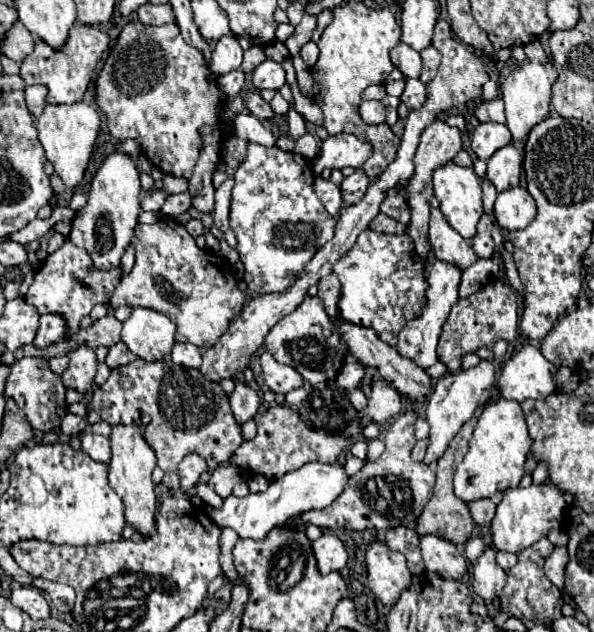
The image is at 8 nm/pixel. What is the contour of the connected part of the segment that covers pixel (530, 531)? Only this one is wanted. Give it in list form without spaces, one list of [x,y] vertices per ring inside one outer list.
[[[553,483],[529,485],[527,489],[521,489],[521,487],[507,489],[503,493],[501,503],[497,505],[497,513],[491,525],[493,547],[499,551],[519,553],[521,549],[533,545],[543,535],[547,535],[547,531],[559,527],[565,513],[567,513],[567,503],[563,499],[563,491],[559,491]]]

